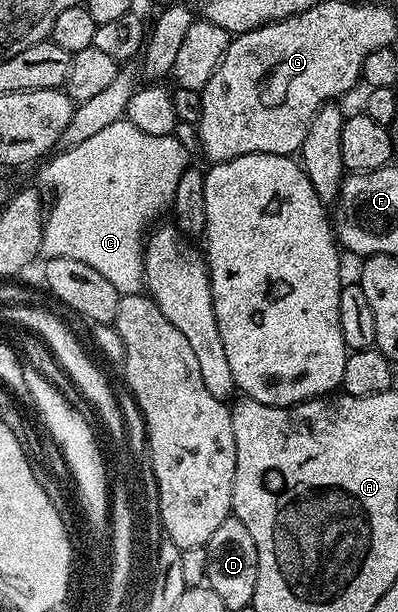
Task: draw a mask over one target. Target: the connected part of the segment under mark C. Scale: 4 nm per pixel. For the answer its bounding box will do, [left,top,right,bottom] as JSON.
[41,126,188,296]

